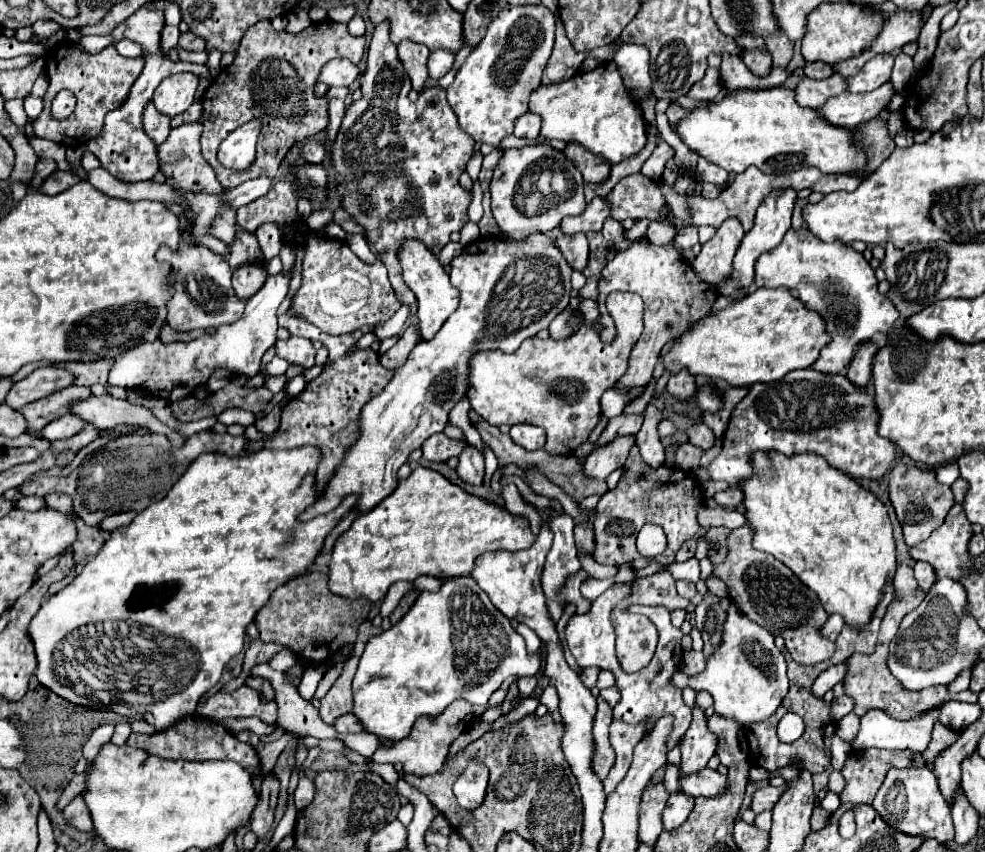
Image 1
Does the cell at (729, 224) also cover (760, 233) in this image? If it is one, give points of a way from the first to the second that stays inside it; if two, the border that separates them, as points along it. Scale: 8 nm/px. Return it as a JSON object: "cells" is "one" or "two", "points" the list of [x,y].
{"cells":"two","points":[[717,286],[725,282],[725,280],[729,276],[731,276],[735,254],[738,252],[739,246],[741,245],[742,239],[745,237],[746,233]]}

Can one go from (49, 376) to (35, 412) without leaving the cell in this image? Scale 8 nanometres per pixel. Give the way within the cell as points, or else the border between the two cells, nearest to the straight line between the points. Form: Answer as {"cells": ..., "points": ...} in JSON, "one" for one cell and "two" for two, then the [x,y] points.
{"cells":"two","points":[[18,410],[24,405],[44,397],[49,397],[52,393],[57,393],[73,384]]}

